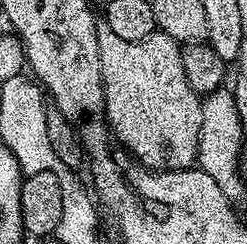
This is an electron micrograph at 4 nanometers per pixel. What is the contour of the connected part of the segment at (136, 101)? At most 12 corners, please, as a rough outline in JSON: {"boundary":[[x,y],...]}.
{"boundary":[[96,22],[105,122],[148,169],[196,162],[181,44]]}

